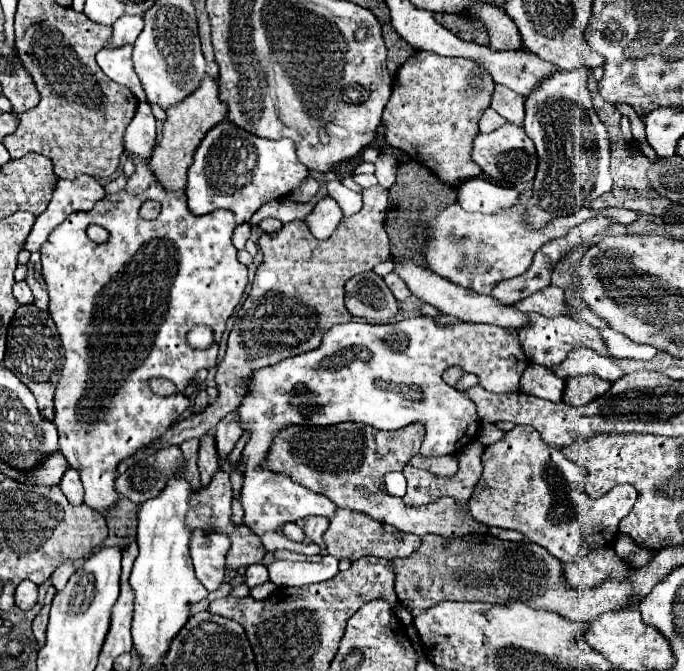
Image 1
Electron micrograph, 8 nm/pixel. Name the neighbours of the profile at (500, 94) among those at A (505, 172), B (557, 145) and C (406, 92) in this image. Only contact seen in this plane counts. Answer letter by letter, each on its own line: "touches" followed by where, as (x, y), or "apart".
A: touches (514, 123)
B: touches (524, 110)
C: touches (491, 95)

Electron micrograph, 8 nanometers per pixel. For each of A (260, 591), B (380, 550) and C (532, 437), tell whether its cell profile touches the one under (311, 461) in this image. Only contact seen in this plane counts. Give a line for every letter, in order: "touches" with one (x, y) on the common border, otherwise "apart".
A: apart
B: touches (380, 521)
C: touches (478, 520)

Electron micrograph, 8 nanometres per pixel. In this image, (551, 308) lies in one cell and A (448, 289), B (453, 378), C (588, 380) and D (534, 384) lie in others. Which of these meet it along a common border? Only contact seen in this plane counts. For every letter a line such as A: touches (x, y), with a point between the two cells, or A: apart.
A: touches (518, 309)
B: apart
C: apart
D: apart

